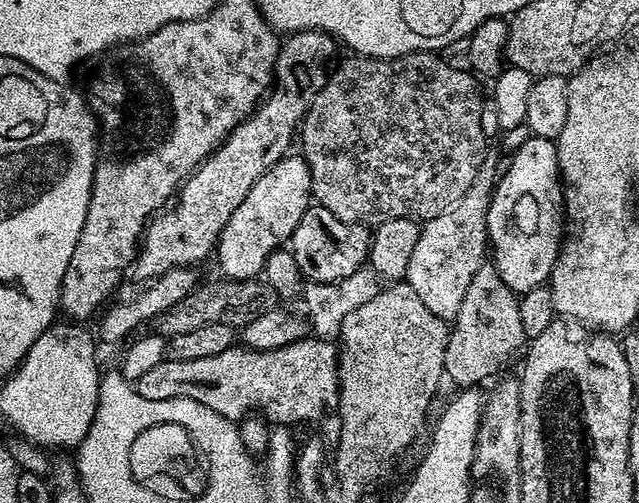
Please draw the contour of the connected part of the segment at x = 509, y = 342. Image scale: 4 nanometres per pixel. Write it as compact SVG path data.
M483 262L476 271L472 282L468 285L464 299L457 310L457 317L453 320L444 355L444 372L447 380L456 384L456 387L470 389L479 386L480 382L496 374L504 363L525 348L527 338L524 327L520 322L519 298L517 294L508 289L499 271L495 269L493 262Z

